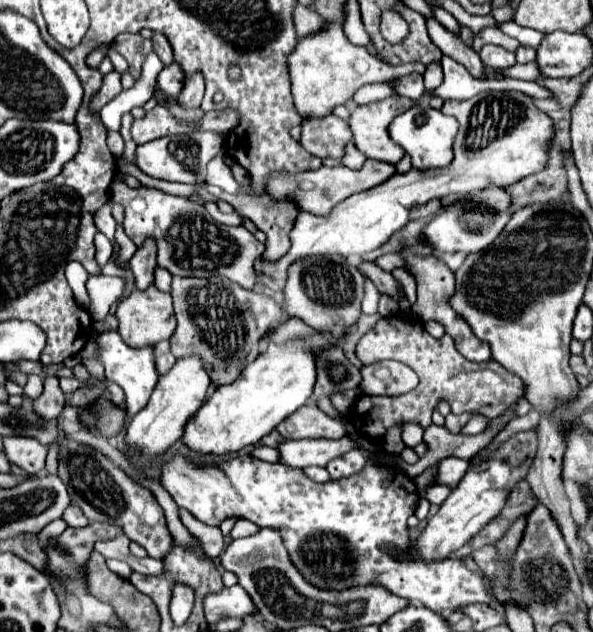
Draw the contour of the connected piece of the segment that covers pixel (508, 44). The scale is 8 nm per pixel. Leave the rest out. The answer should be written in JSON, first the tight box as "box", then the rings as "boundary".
{"box":[472,27,520,51],"boundary":[[[484,27],[480,33],[474,35],[472,47],[476,51],[479,51],[485,44],[489,43],[502,45],[502,47],[506,47],[508,51],[516,51],[518,45],[520,45],[516,39],[504,35],[500,29],[496,29],[496,27]]]}

